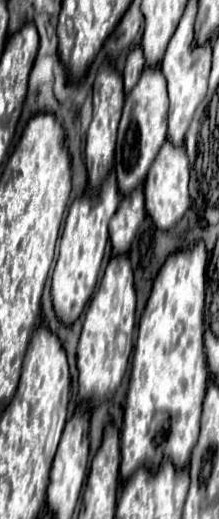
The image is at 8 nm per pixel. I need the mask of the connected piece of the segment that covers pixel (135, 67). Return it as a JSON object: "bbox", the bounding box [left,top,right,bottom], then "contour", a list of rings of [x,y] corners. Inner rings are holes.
{"bbox":[122,45,144,93],"contour":[[[136,45],[126,57],[126,65],[124,65],[124,73],[122,73],[122,77],[124,77],[124,91],[126,93],[132,91],[132,87],[136,85],[142,69],[144,69],[144,55],[142,55],[140,45]]]}

